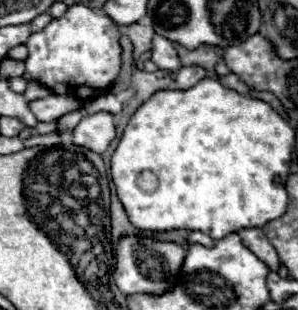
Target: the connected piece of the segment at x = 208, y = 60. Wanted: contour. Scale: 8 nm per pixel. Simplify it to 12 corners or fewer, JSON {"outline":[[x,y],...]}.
{"outline":[[211,46],[177,48],[183,66],[203,66],[213,72],[221,60]]}

